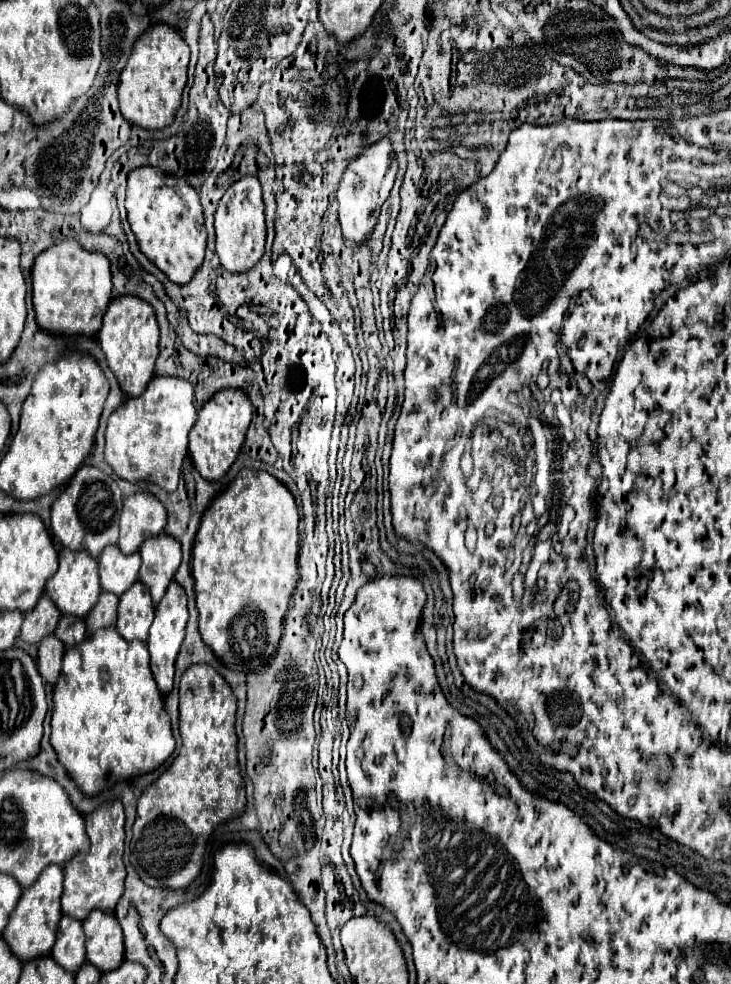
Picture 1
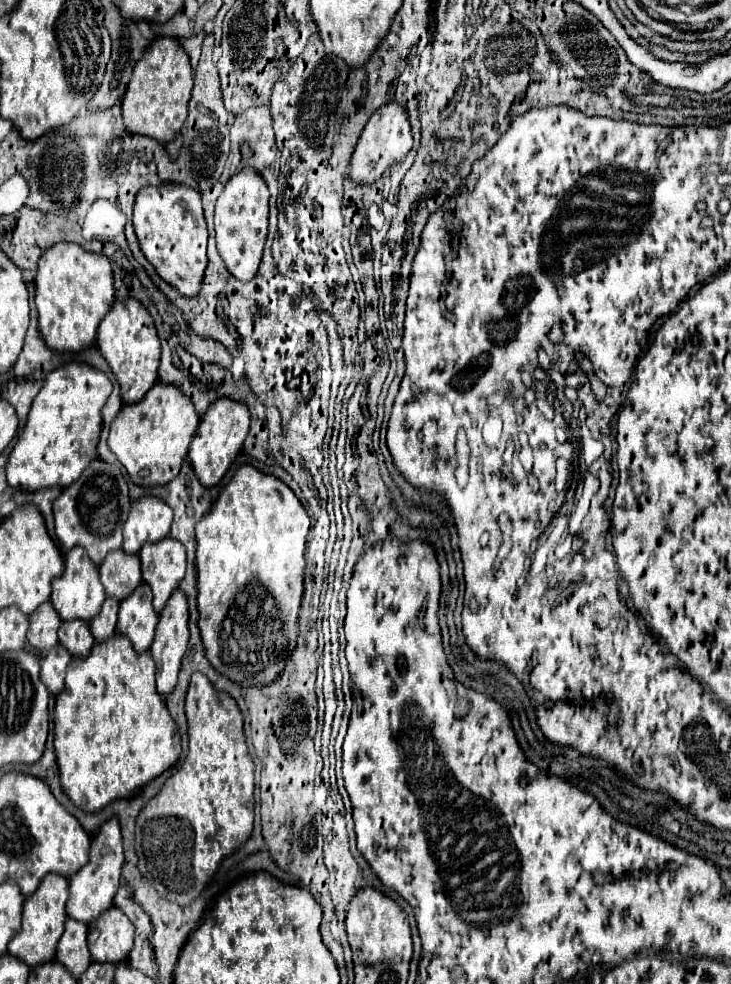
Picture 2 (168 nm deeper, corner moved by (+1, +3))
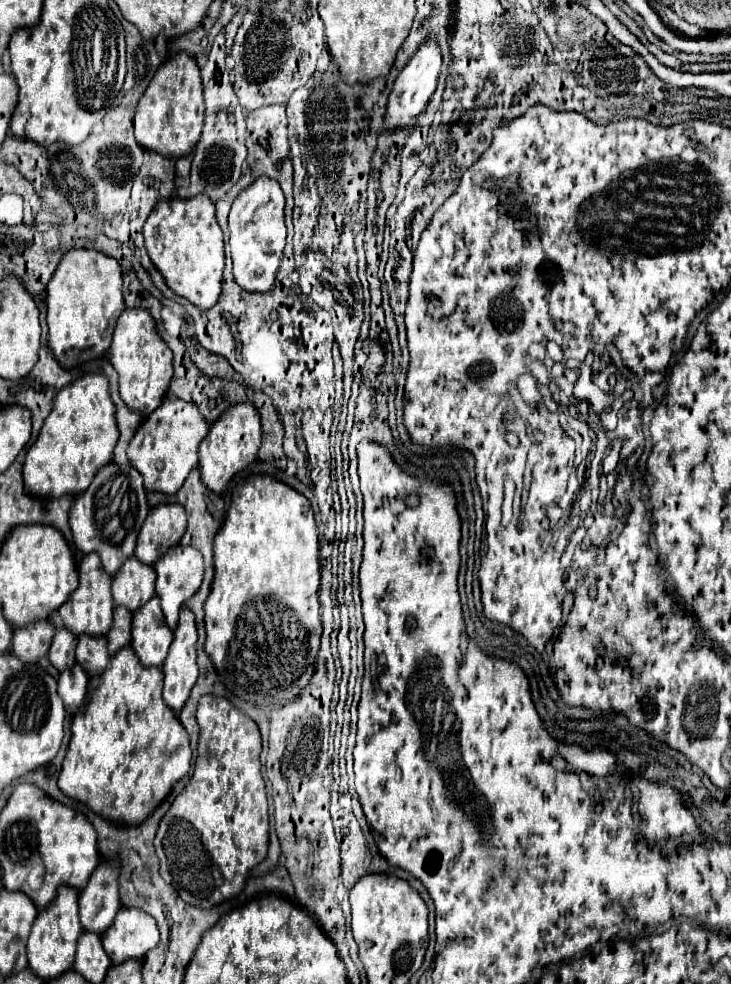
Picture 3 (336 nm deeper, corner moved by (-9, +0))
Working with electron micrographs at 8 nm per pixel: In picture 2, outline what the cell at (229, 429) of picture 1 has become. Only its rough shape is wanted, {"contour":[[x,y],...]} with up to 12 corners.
{"contour":[[208,407],[190,443],[192,469],[214,487],[242,449],[250,413]]}

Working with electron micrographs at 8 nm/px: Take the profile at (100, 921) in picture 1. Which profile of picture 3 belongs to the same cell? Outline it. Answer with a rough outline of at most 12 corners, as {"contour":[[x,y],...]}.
{"contour":[[120,908],[102,934],[112,964],[156,948],[154,918]]}

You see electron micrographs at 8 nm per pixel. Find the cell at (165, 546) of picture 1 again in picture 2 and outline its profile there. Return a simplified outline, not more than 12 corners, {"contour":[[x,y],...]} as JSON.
{"contour":[[172,537],[140,549],[144,583],[160,613],[186,575]]}

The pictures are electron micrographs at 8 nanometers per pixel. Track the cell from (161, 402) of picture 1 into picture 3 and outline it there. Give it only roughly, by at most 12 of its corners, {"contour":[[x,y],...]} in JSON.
{"contour":[[166,396],[138,426],[128,460],[150,492],[174,494],[208,430]]}

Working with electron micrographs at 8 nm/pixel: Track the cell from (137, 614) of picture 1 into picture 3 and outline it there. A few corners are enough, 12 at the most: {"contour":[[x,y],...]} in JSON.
{"contour":[[160,598],[132,614],[132,648],[162,666],[172,642]]}

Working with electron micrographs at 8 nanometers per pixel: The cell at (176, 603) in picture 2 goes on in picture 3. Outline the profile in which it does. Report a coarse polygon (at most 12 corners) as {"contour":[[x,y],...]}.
{"contour":[[182,606],[162,664],[164,702],[180,710],[198,678],[196,618]]}

